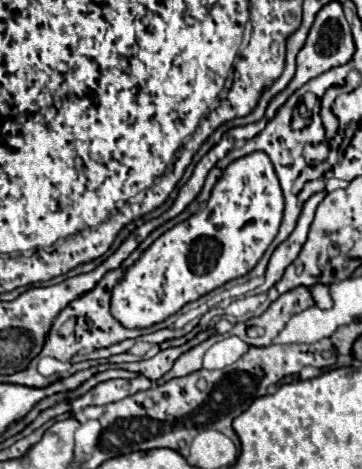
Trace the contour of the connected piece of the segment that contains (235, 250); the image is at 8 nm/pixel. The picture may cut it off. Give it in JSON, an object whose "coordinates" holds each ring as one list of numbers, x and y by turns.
{"coordinates":[[252,152,248,156,230,162,224,174,214,184,206,208,198,210,196,214,176,224,174,228,166,230,124,272,124,278,112,290,110,302,112,316,126,328,150,328,152,324,162,322,170,314,178,312,186,302,198,300,200,296,212,292,214,288,220,288,228,280,248,274,274,240,278,226,282,222,282,210,284,210,284,196,268,154]]}

